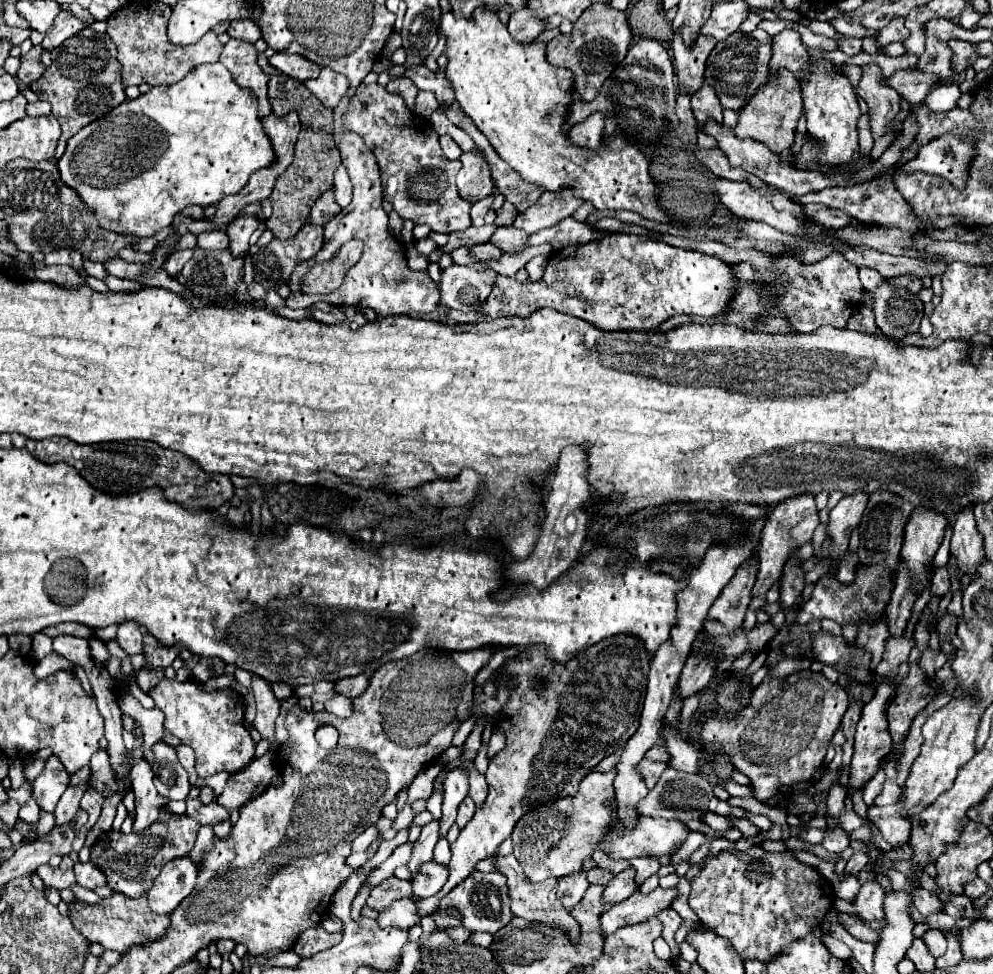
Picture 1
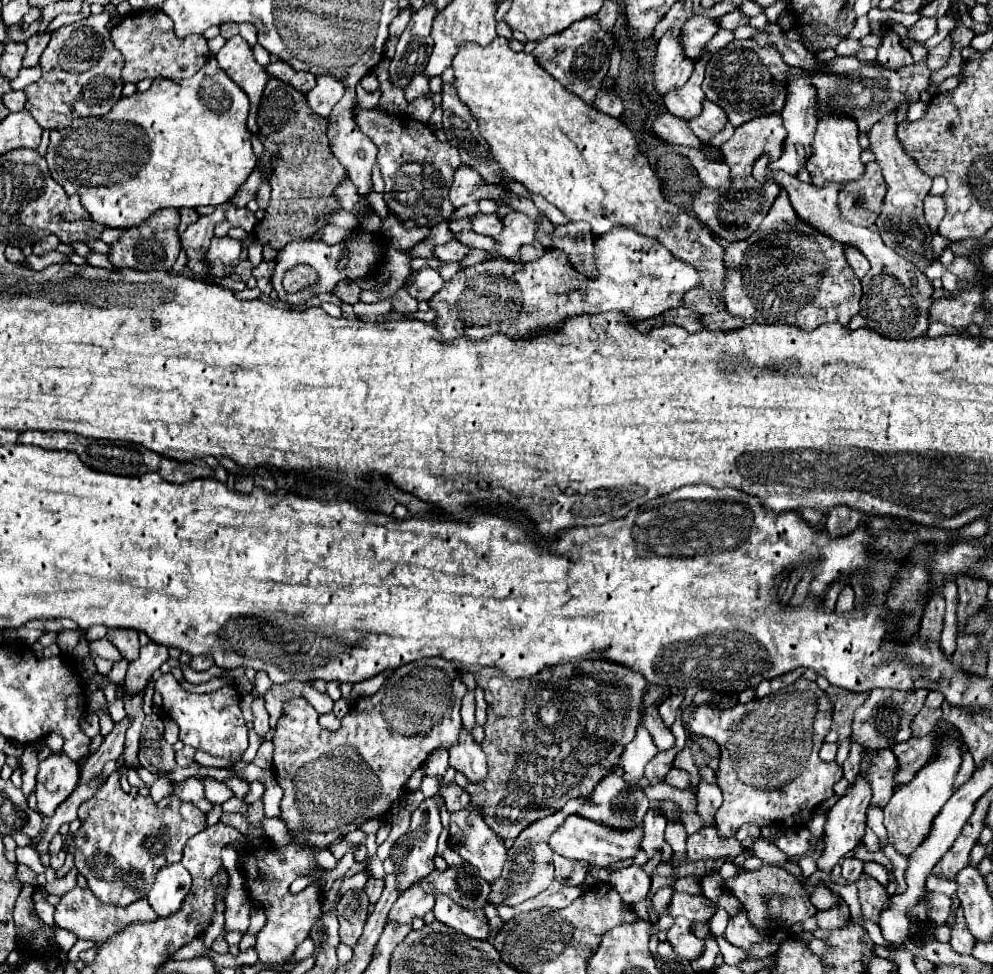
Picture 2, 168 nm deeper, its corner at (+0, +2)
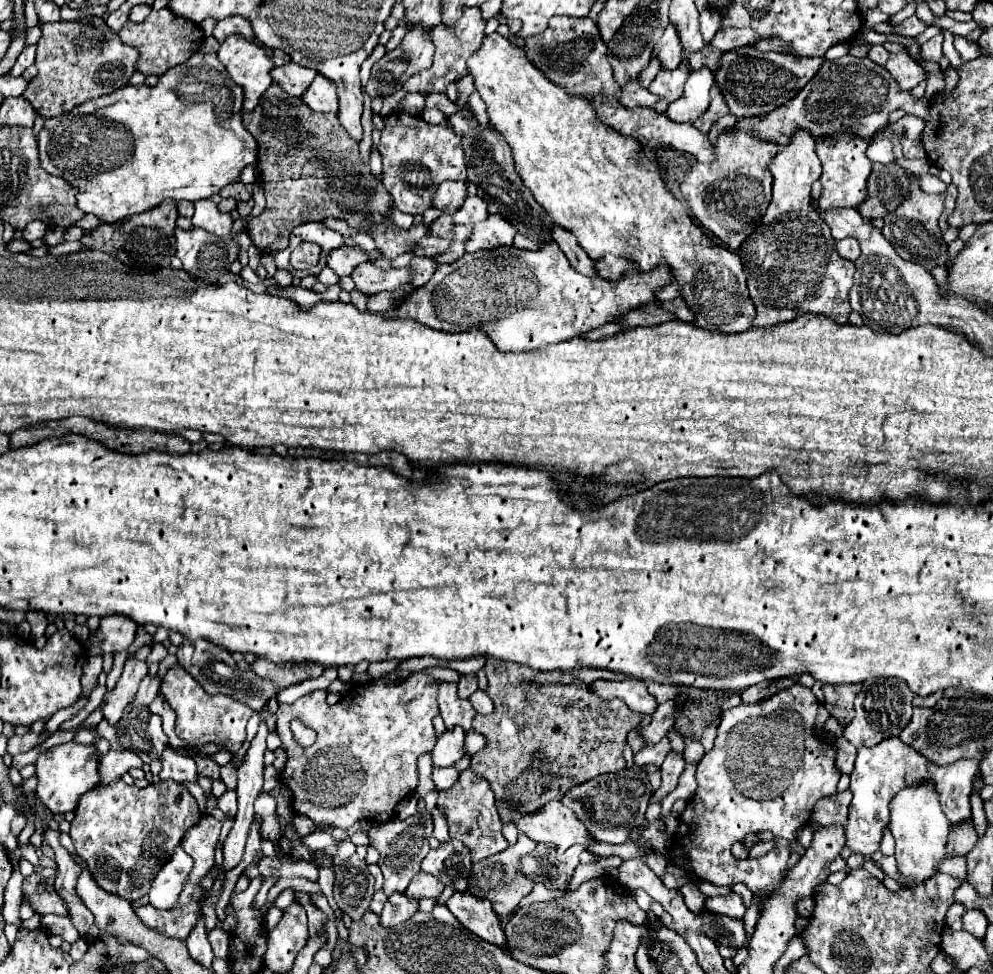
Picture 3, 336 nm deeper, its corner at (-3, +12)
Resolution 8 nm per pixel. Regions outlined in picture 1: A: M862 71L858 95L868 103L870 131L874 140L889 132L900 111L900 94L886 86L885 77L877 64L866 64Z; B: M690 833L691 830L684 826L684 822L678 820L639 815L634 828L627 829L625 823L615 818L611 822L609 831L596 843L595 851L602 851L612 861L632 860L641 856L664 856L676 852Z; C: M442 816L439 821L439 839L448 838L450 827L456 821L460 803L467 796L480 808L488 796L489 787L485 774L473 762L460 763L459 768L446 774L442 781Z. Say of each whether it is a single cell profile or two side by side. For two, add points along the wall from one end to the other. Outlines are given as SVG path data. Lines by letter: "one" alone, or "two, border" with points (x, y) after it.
A: one
B: one
C: two, border (458, 768), (466, 774), (468, 795)

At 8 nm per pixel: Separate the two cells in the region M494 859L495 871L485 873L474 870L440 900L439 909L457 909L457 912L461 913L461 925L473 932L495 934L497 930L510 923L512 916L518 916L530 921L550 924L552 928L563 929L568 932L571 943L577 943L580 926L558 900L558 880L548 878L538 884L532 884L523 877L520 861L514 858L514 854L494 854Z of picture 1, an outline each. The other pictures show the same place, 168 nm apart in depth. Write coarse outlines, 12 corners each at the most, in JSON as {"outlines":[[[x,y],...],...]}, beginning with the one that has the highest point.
{"outlines":[[[494,854],[507,879],[513,916],[568,932],[580,926],[557,897],[555,878],[538,884],[523,877],[514,854]],[[474,870],[440,900],[462,926],[495,934],[512,919],[507,879]]]}

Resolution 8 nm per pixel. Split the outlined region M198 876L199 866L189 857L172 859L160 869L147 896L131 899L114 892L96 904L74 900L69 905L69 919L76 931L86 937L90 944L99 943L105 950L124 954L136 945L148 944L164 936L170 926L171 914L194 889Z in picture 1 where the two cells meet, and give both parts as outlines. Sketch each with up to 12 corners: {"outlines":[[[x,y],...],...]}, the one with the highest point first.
{"outlines":[[[172,859],[147,891],[153,912],[169,915],[194,889],[199,866]],[[114,892],[69,905],[89,943],[121,954],[163,937],[170,916]]]}

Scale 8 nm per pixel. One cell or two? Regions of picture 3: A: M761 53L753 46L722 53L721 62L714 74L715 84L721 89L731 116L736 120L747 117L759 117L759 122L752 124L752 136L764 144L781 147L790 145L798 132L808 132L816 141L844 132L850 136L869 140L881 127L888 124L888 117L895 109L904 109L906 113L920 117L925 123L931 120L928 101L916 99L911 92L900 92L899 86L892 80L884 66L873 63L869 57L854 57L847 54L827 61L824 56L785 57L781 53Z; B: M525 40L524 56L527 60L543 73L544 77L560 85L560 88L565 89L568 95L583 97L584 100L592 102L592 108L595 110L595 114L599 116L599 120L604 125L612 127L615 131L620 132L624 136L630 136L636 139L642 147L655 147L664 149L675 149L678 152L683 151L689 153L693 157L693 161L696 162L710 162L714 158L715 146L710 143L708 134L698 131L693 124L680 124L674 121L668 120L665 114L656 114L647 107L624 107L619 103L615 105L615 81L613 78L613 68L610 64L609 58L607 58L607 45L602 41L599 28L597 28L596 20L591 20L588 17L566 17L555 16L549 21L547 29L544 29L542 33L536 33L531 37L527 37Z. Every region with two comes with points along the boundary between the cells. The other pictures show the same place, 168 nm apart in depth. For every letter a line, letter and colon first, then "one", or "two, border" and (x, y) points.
A: two, border (824, 60), (814, 75), (788, 101), (772, 108), (761, 118)
B: one

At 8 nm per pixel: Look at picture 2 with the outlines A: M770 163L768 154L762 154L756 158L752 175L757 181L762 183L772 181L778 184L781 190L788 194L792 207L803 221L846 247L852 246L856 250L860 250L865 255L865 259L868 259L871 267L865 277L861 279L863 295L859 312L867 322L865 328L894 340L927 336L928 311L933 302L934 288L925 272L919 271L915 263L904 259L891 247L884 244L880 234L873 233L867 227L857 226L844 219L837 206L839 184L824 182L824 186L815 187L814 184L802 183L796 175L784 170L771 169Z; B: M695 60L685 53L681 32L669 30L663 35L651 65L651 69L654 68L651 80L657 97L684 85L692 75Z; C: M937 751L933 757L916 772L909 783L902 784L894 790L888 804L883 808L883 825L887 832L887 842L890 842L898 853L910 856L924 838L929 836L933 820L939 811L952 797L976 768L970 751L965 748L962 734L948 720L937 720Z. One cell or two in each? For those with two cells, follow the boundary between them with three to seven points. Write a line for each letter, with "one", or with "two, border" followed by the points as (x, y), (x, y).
A: one
B: one
C: two, border (964, 747), (961, 762), (953, 783), (955, 788)

